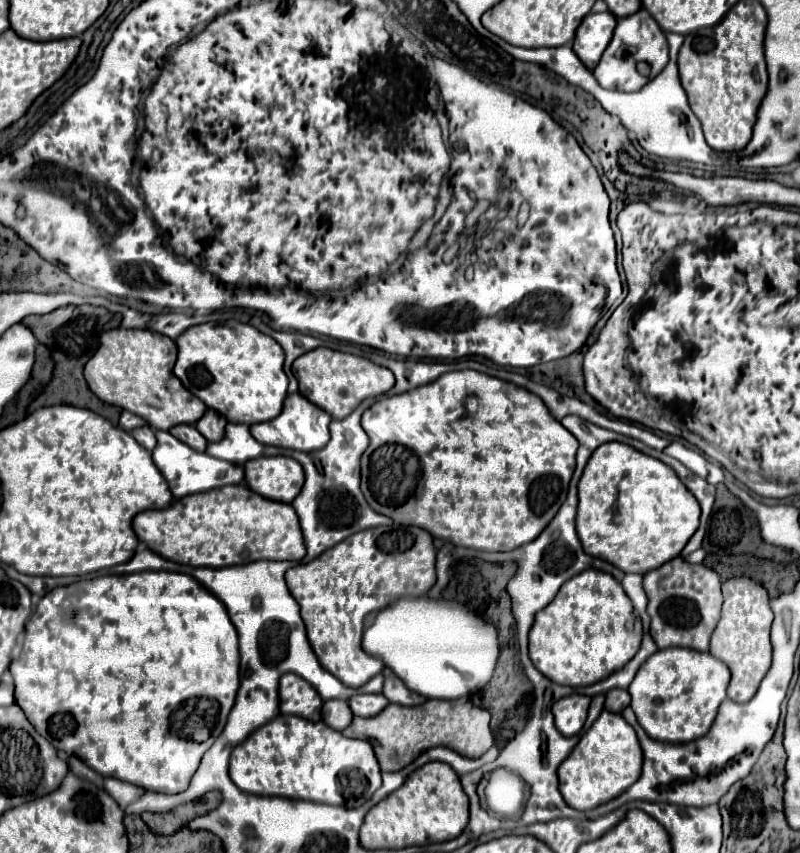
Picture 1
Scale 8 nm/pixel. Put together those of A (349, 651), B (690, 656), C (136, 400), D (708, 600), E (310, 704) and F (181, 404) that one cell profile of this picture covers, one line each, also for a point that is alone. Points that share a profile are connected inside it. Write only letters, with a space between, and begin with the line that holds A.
A
B
C F
D
E

